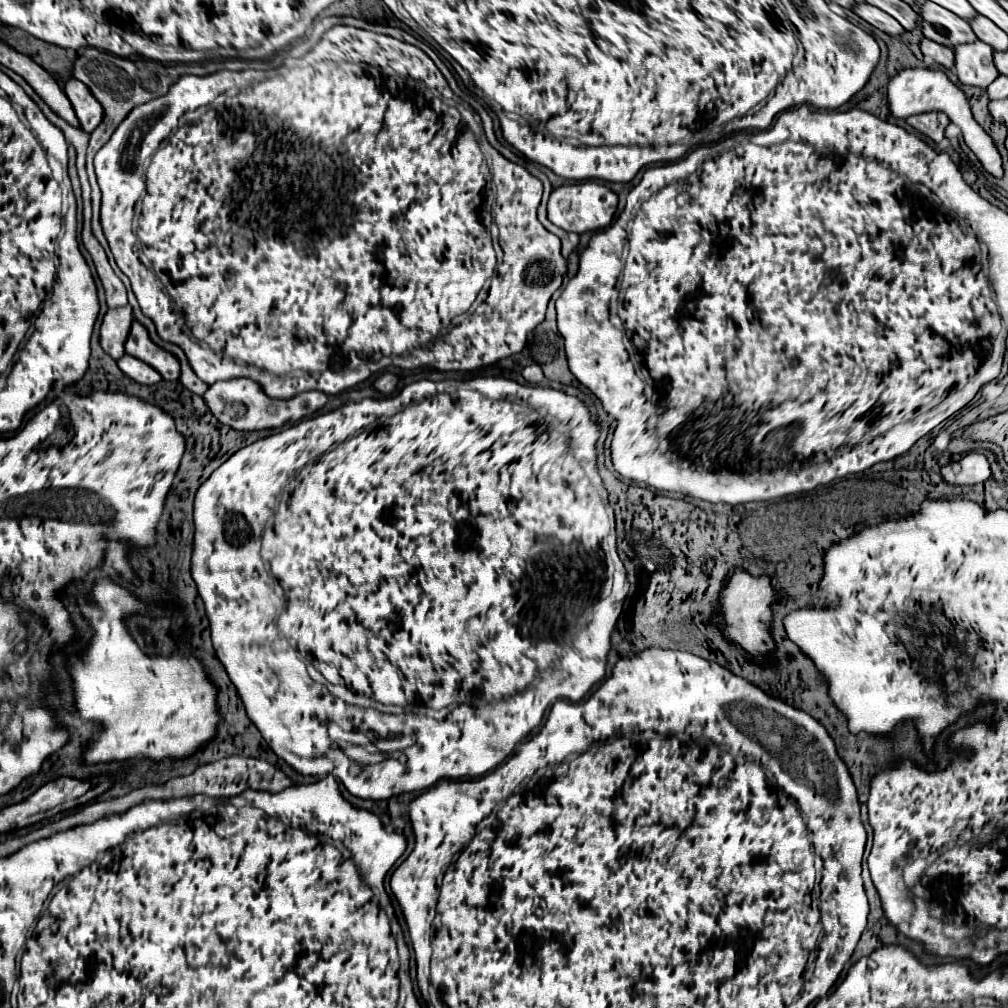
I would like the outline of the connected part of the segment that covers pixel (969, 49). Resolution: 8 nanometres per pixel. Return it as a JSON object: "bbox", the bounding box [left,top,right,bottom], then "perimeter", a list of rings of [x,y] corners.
{"bbox":[954,42,998,88],"perimeter":[[[982,42],[960,44],[954,48],[954,70],[962,84],[986,88],[994,78],[998,78],[998,70],[992,62],[992,48]]]}

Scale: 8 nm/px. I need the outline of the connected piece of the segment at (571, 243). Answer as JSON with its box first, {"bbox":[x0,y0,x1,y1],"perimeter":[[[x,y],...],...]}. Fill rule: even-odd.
{"bbox":[540,216,578,258],"perimeter":[[[542,216],[542,220],[540,220],[544,226],[546,226],[546,230],[550,230],[552,234],[556,234],[560,240],[562,240],[562,256],[564,258],[568,258],[568,254],[578,246],[578,234],[570,234],[570,232],[564,232],[564,230],[560,230],[558,226],[554,226],[546,216]]]}

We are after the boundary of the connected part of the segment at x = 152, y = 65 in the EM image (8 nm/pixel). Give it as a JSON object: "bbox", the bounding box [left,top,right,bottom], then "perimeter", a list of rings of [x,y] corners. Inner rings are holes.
{"bbox":[72,48,254,158],"perimeter":[[[86,48],[78,60],[74,62],[74,72],[72,76],[78,78],[80,82],[84,82],[88,86],[88,90],[94,94],[94,98],[102,104],[104,108],[104,120],[98,124],[98,128],[90,134],[90,158],[94,158],[94,154],[110,140],[112,132],[116,130],[116,126],[126,118],[126,114],[138,106],[144,104],[152,98],[164,96],[170,88],[170,84],[174,84],[178,80],[178,76],[182,74],[212,74],[216,70],[244,70],[244,68],[254,68],[254,60],[216,60],[216,62],[202,62],[202,64],[162,64],[156,60],[148,60],[148,58],[120,58],[116,54],[98,50],[98,48]]]}

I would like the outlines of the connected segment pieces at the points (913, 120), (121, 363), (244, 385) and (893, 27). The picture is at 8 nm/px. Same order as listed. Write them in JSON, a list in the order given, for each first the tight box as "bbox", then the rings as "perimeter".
[{"bbox":[906,112,948,142],"perimeter":[[[926,112],[926,114],[916,114],[906,120],[914,130],[922,132],[934,142],[940,142],[944,138],[944,128],[948,126],[948,116],[944,112]]]},{"bbox":[118,354,162,384],"perimeter":[[[124,354],[124,356],[118,360],[118,368],[120,368],[126,376],[130,376],[132,380],[136,380],[136,382],[140,382],[140,384],[156,384],[156,382],[162,380],[162,376],[160,376],[152,366],[144,364],[142,360],[138,360],[138,358],[134,358],[134,356],[128,356],[128,354]]]},{"bbox":[202,378,326,432],"perimeter":[[[236,378],[236,380],[226,380],[208,386],[208,390],[202,394],[206,406],[210,408],[212,416],[220,420],[222,424],[240,430],[240,432],[252,432],[252,430],[266,430],[266,428],[280,428],[286,422],[298,422],[316,410],[320,410],[326,404],[326,394],[322,392],[304,392],[294,396],[294,400],[272,400],[268,398],[262,388],[248,380],[248,378]]]},{"bbox":[854,4,904,36],"perimeter":[[[854,4],[854,12],[864,18],[866,22],[870,22],[874,28],[880,28],[882,32],[890,34],[890,36],[902,36],[904,34],[904,28],[902,24],[898,24],[898,20],[894,20],[890,14],[882,12],[880,8],[872,6],[872,4]]]}]

